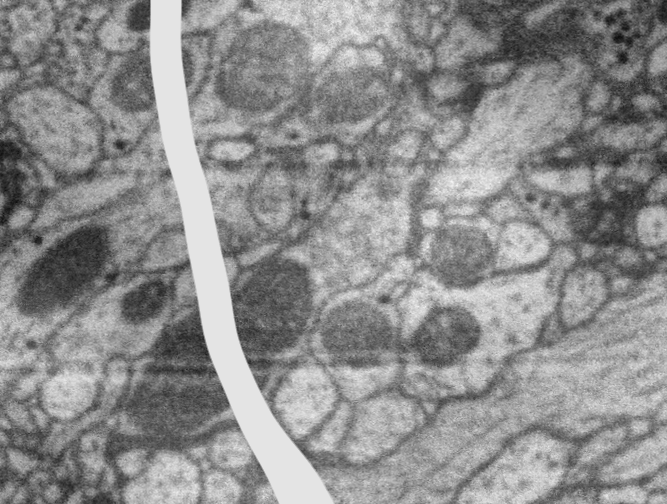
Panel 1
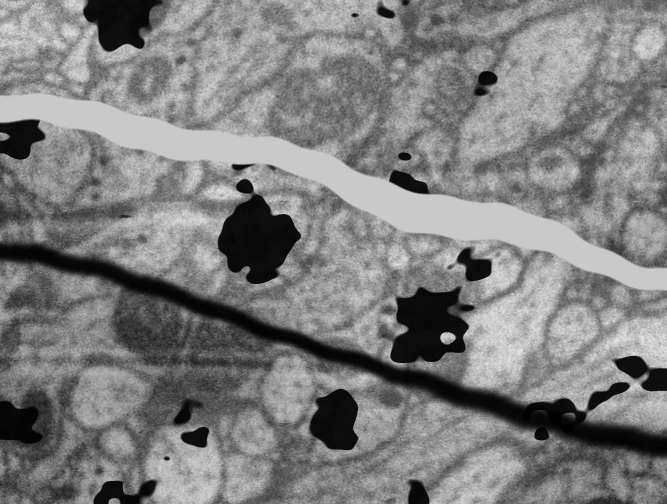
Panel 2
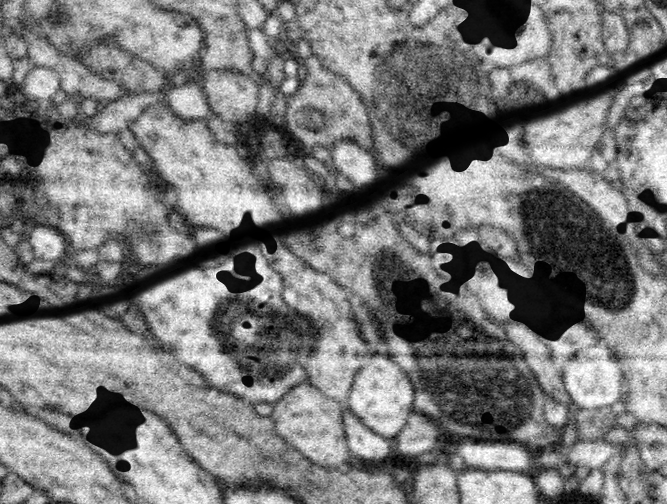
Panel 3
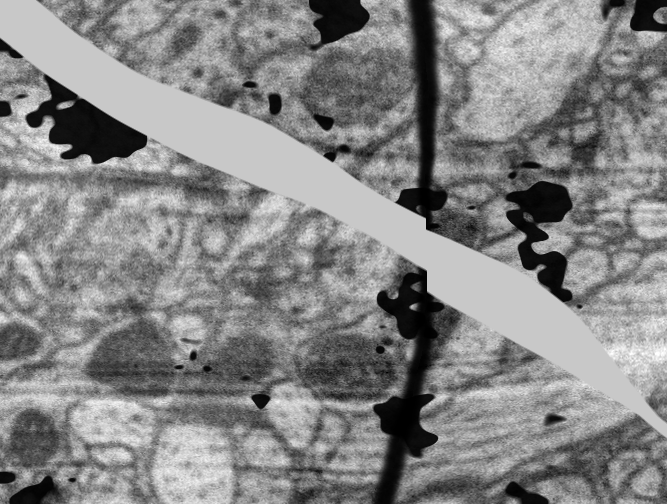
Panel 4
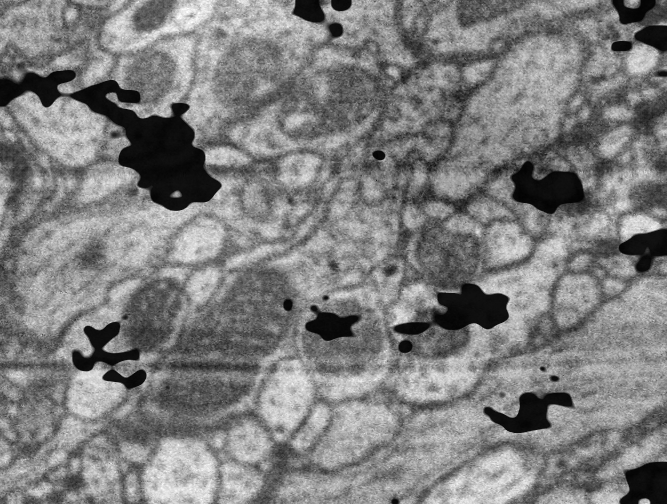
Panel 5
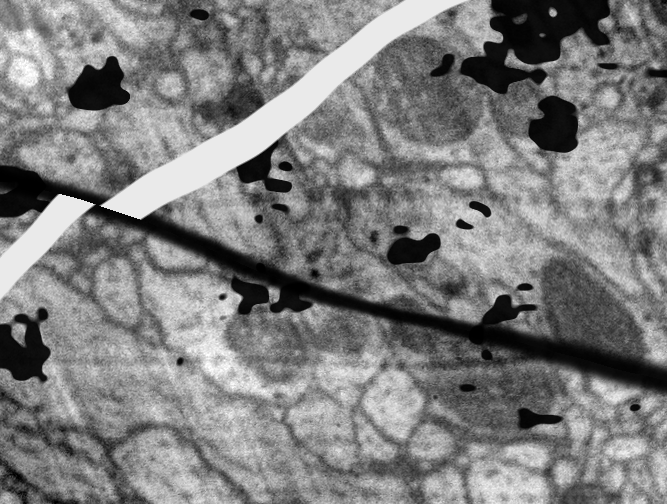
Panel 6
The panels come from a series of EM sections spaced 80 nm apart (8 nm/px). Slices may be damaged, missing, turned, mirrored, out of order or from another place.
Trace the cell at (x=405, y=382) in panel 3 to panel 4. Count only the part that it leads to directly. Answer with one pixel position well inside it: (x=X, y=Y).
(x=293, y=405)

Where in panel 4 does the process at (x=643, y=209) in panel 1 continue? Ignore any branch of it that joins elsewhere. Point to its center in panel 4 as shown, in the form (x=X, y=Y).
(x=653, y=220)

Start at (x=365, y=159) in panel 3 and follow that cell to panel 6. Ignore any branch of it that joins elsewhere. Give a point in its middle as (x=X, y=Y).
(x=354, y=175)

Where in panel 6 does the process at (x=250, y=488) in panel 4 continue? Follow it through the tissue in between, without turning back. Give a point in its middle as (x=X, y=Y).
(x=442, y=492)

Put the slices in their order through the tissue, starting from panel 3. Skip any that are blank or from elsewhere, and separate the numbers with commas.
3, 6, 1, 5, 2, 4

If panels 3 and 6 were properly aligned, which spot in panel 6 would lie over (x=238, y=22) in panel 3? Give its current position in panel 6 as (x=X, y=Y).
(x=220, y=12)

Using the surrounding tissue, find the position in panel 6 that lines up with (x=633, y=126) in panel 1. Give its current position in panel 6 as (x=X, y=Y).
(x=45, y=145)

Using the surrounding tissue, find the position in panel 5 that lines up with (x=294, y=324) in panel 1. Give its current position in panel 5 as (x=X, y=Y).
(x=280, y=328)

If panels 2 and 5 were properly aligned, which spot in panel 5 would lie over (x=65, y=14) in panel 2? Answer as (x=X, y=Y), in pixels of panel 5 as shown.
(x=68, y=5)

